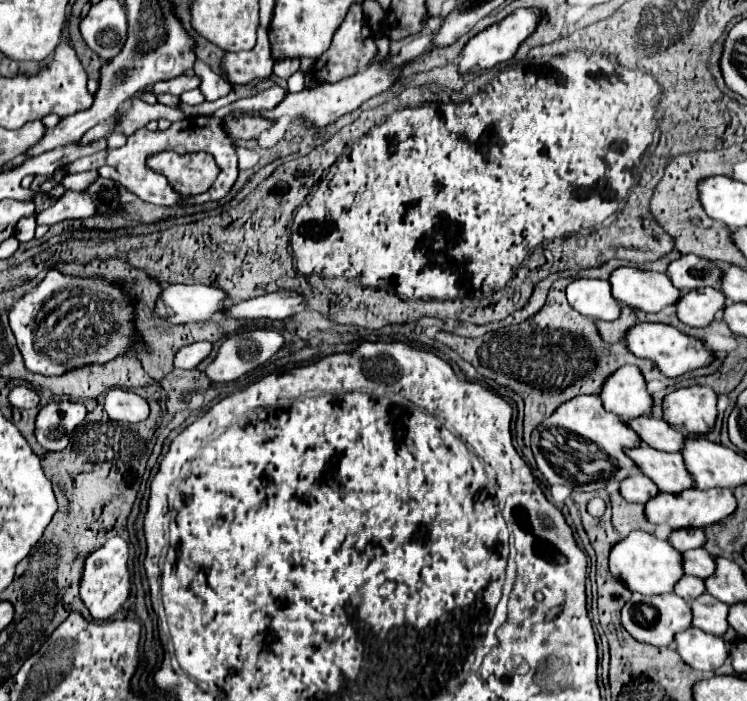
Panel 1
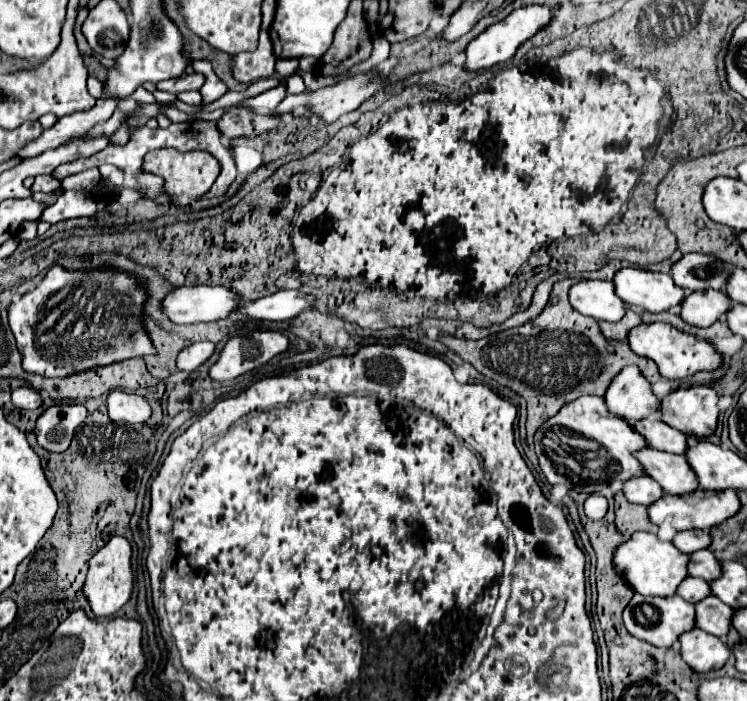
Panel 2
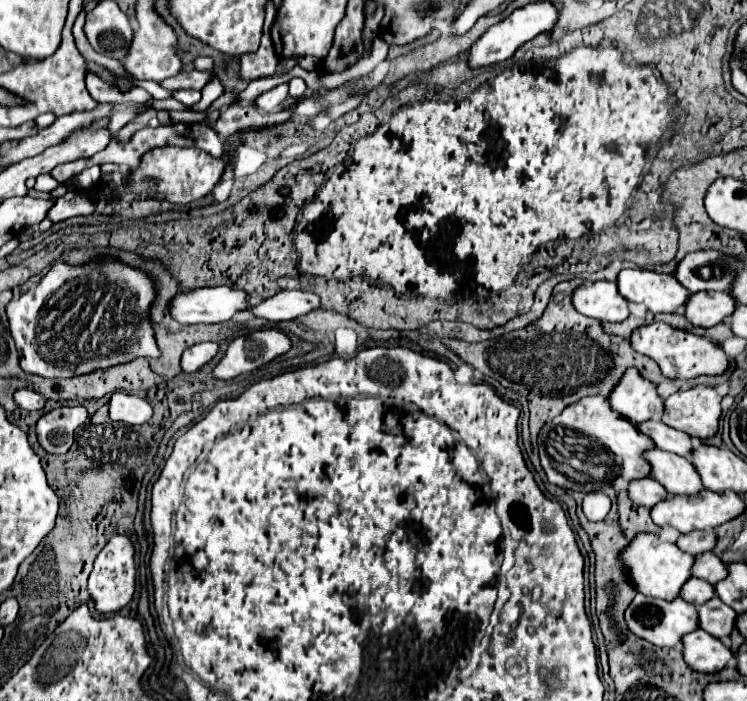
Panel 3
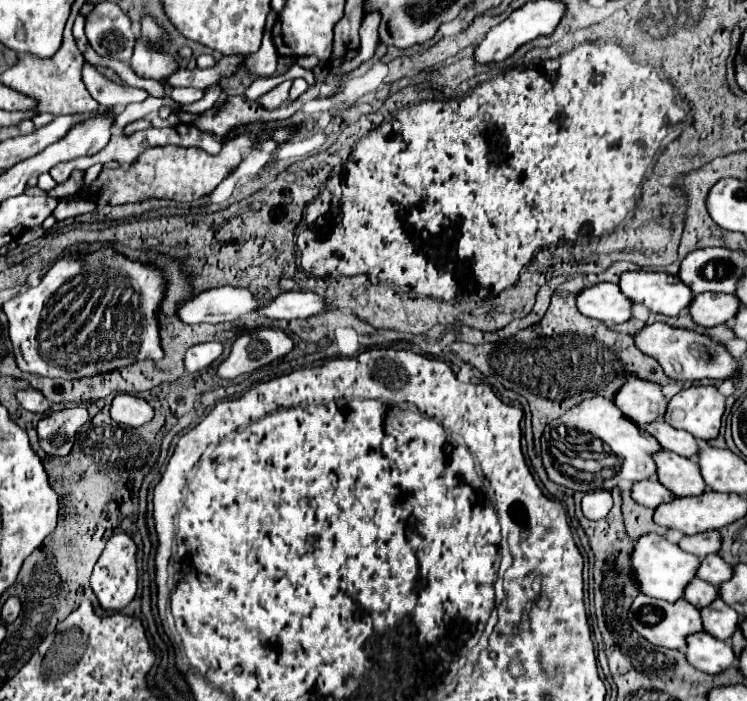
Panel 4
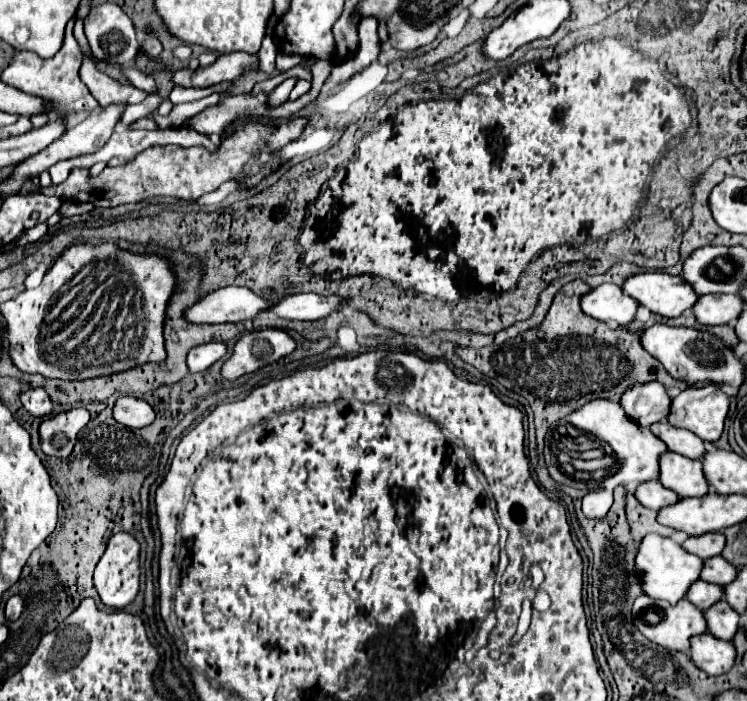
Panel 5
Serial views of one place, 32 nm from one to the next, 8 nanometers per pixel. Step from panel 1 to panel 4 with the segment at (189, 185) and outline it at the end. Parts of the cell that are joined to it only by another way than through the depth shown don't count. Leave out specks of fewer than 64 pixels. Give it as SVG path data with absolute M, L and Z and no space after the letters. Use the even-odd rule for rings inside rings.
M238 136L228 140L220 152L220 156L210 156L200 148L180 148L180 146L164 146L164 148L150 148L126 170L102 170L98 180L92 182L90 188L84 188L82 174L74 172L64 184L58 184L48 192L52 198L76 196L84 192L86 198L94 200L96 204L124 204L124 202L142 202L148 198L166 198L174 202L194 202L202 196L208 196L240 162L240 150L250 146L250 136Z

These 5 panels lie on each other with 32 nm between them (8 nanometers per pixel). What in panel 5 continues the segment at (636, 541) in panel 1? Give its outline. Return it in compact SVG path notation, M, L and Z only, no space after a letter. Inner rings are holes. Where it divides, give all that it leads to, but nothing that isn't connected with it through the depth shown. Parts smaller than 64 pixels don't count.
M648 534L638 544L636 570L640 574L642 590L650 598L658 598L658 600L676 604L680 598L686 596L686 590L690 588L690 584L700 578L700 568L702 568L702 560L698 556L688 554L680 544L672 542L670 538L660 536L660 534Z

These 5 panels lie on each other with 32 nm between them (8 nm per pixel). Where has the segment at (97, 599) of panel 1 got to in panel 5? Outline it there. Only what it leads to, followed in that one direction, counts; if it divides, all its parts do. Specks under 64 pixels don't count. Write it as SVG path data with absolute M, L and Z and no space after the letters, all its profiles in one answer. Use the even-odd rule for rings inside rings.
M118 532L108 540L106 552L102 554L102 558L94 570L94 588L96 588L104 606L122 610L124 606L128 606L136 598L138 586L140 586L138 554L140 554L140 546L128 532Z

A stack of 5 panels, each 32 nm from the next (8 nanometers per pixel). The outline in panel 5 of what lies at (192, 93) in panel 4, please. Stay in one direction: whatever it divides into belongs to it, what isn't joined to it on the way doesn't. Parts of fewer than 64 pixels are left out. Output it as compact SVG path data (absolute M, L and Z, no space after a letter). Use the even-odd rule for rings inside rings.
M176 86L172 92L170 92L170 100L174 104L182 104L182 102L194 102L194 100L200 100L204 98L206 94L210 94L212 88L182 88L182 86Z

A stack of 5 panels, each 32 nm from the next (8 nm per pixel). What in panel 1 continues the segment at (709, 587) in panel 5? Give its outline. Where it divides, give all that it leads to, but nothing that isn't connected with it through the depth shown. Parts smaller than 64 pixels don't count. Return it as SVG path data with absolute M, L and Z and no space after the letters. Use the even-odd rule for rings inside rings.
M682 576L676 586L674 586L674 594L678 594L680 598L694 600L696 596L700 596L704 592L704 580L696 578L696 576Z

